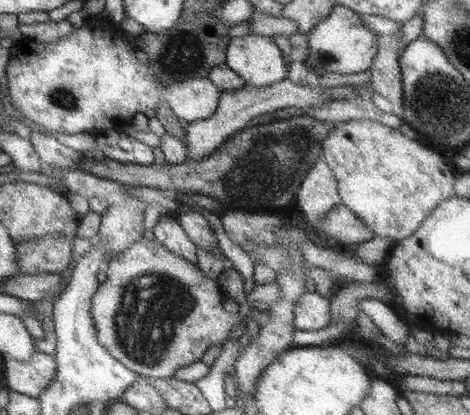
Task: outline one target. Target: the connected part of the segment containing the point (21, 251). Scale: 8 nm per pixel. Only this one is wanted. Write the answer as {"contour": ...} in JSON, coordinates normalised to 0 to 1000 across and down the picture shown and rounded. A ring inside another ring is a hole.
{"contour":[[[98,569],[85,578],[49,583],[34,593],[43,660],[87,663],[132,658],[153,634],[160,569]]]}

